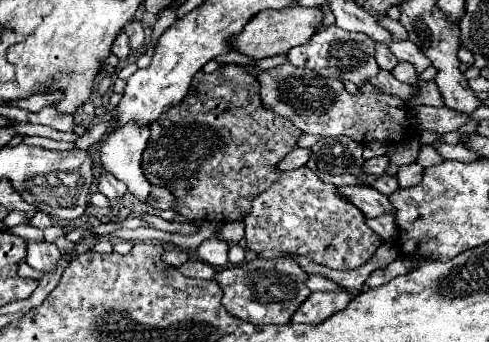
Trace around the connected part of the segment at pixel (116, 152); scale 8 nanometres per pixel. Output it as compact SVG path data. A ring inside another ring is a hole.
M125 123L125 127L117 127L113 133L109 133L109 137L101 145L103 167L109 173L113 173L117 179L121 179L141 203L145 203L151 191L151 183L143 177L143 171L141 171L141 155L147 145L147 139L149 139L149 127L137 127L137 123Z

